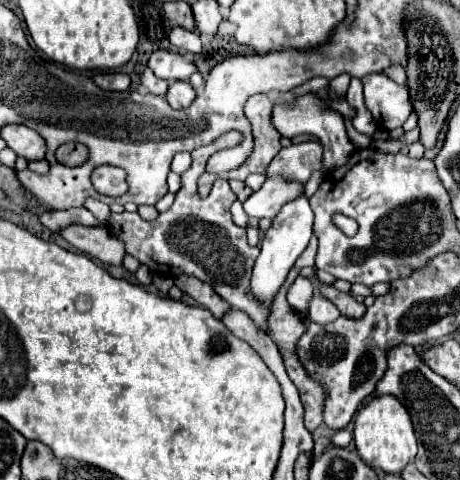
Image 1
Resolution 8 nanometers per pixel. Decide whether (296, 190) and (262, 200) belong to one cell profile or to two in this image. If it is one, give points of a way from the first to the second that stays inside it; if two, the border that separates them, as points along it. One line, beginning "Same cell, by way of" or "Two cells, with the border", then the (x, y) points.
Same cell, by way of (279, 195)

